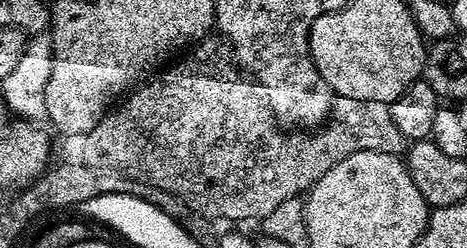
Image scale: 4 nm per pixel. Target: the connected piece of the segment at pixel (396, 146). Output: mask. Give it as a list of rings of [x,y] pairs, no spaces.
[[[208,37],[200,39],[186,54],[179,58],[176,58],[170,65],[164,66],[154,77],[148,78],[146,81],[138,84],[118,106],[108,110],[102,121],[89,134],[82,136],[82,158],[91,167],[113,169],[117,173],[127,175],[131,179],[145,181],[145,185],[157,185],[157,189],[165,189],[165,193],[173,193],[173,197],[185,201],[185,205],[189,205],[189,209],[201,213],[206,219],[212,221],[220,221],[219,219],[255,219],[255,221],[262,221],[269,213],[273,213],[273,209],[277,209],[277,205],[281,205],[281,201],[310,191],[316,181],[325,172],[333,169],[333,165],[345,161],[345,157],[349,157],[353,153],[361,153],[362,151],[402,156],[409,146],[408,139],[404,137],[401,129],[397,129],[397,125],[393,122],[393,113],[388,104],[381,101],[357,101],[357,97],[345,97],[344,95],[334,96],[331,104],[331,114],[328,115],[326,123],[308,130],[306,133],[291,133],[295,135],[286,135],[283,132],[286,130],[281,126],[279,120],[276,119],[271,108],[267,106],[266,98],[261,94],[260,88],[240,70],[233,58],[230,46],[222,38]]]

